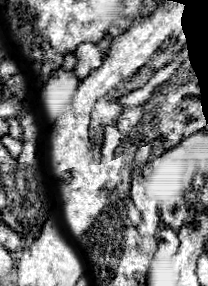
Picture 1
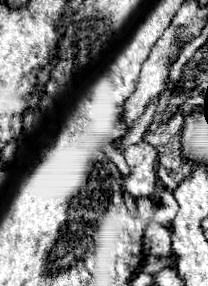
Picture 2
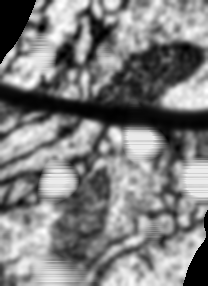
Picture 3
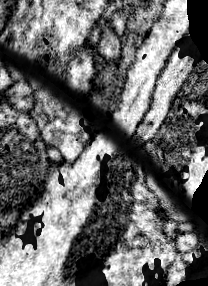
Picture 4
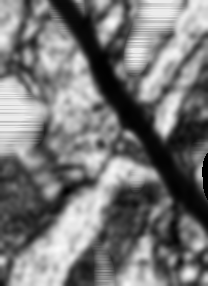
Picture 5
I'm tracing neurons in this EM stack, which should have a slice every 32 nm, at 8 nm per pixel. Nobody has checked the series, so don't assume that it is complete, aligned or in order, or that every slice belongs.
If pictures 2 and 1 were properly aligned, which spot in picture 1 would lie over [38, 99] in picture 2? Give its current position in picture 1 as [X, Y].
[5, 74]

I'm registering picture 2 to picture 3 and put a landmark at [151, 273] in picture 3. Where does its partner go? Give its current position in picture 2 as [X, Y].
[12, 62]

